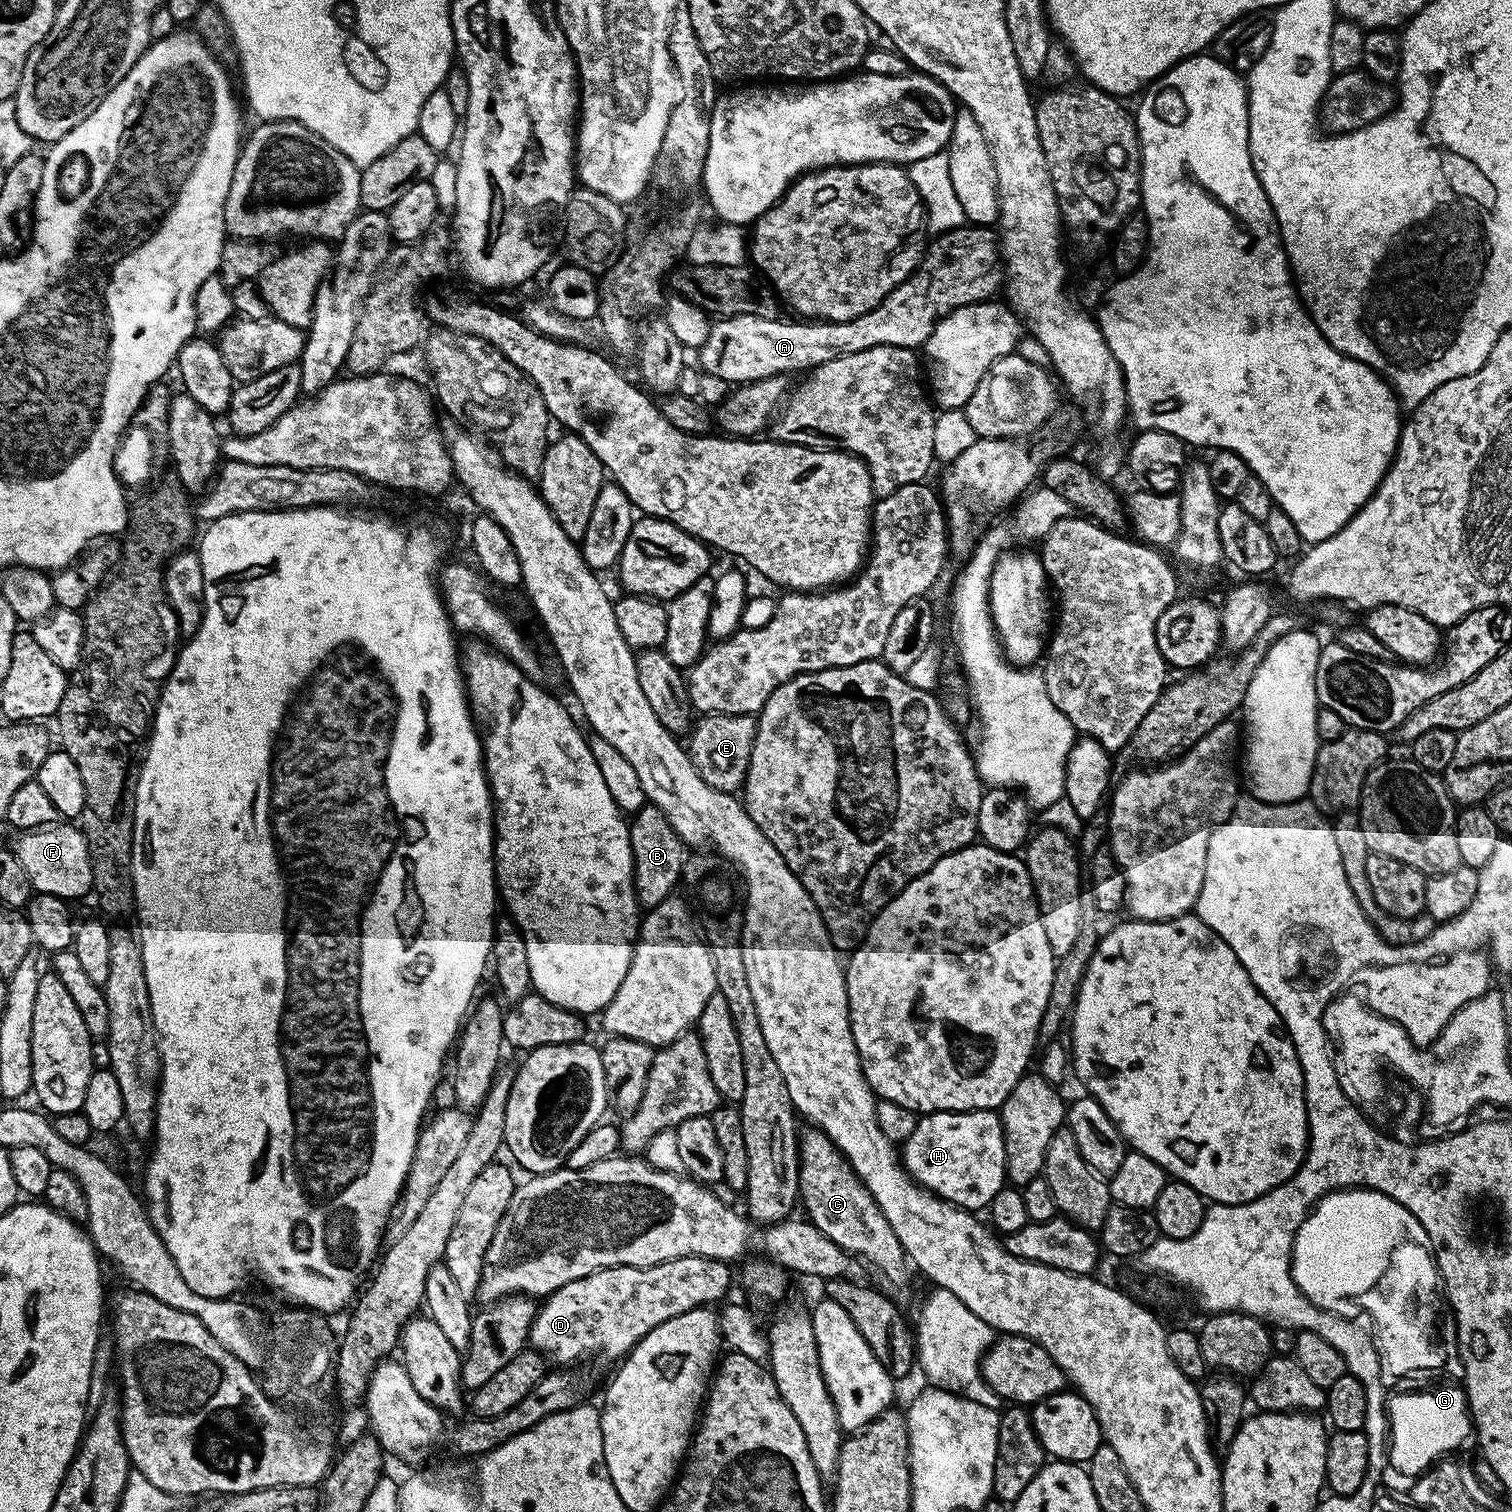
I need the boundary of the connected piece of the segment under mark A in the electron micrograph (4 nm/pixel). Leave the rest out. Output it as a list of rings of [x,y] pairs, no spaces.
[[[963,226],[937,235],[932,241],[927,245],[919,268],[908,279],[901,282],[874,310],[853,320],[762,318],[752,310],[740,315],[725,315],[725,320],[717,319],[706,342],[698,349],[701,364],[699,367],[707,375],[722,378],[729,386],[739,386],[771,376],[788,376],[793,374],[792,372],[800,371],[803,373],[805,370],[822,366],[834,358],[842,358],[846,354],[858,354],[858,350],[870,350],[874,346],[883,344],[919,349],[930,338],[930,334],[934,334],[942,318],[946,318],[962,306],[991,301],[995,297],[992,295],[1003,286],[1004,280],[1006,284],[1006,260],[1002,255],[1002,244],[991,227]]]

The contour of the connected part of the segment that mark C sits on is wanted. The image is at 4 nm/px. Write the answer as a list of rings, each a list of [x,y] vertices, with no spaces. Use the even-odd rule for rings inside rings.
[[[808,1126],[798,1136],[800,1145],[800,1200],[811,1220],[830,1242],[838,1242],[842,1250],[851,1252],[865,1265],[873,1264],[894,1287],[900,1288],[908,1280],[910,1261],[898,1234],[886,1222],[886,1214],[874,1202],[870,1190],[854,1174],[850,1162],[830,1142],[825,1132]]]

